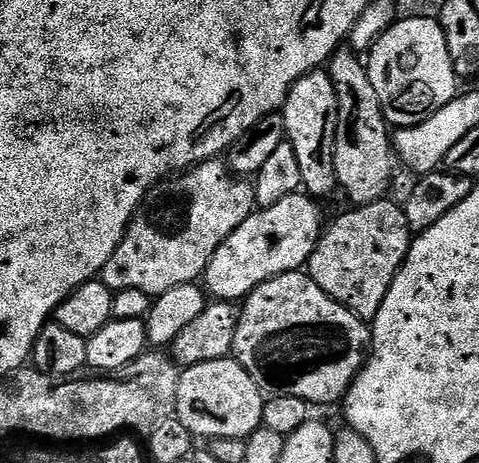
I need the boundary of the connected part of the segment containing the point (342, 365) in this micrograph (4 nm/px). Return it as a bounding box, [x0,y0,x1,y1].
[231,270,371,405]

